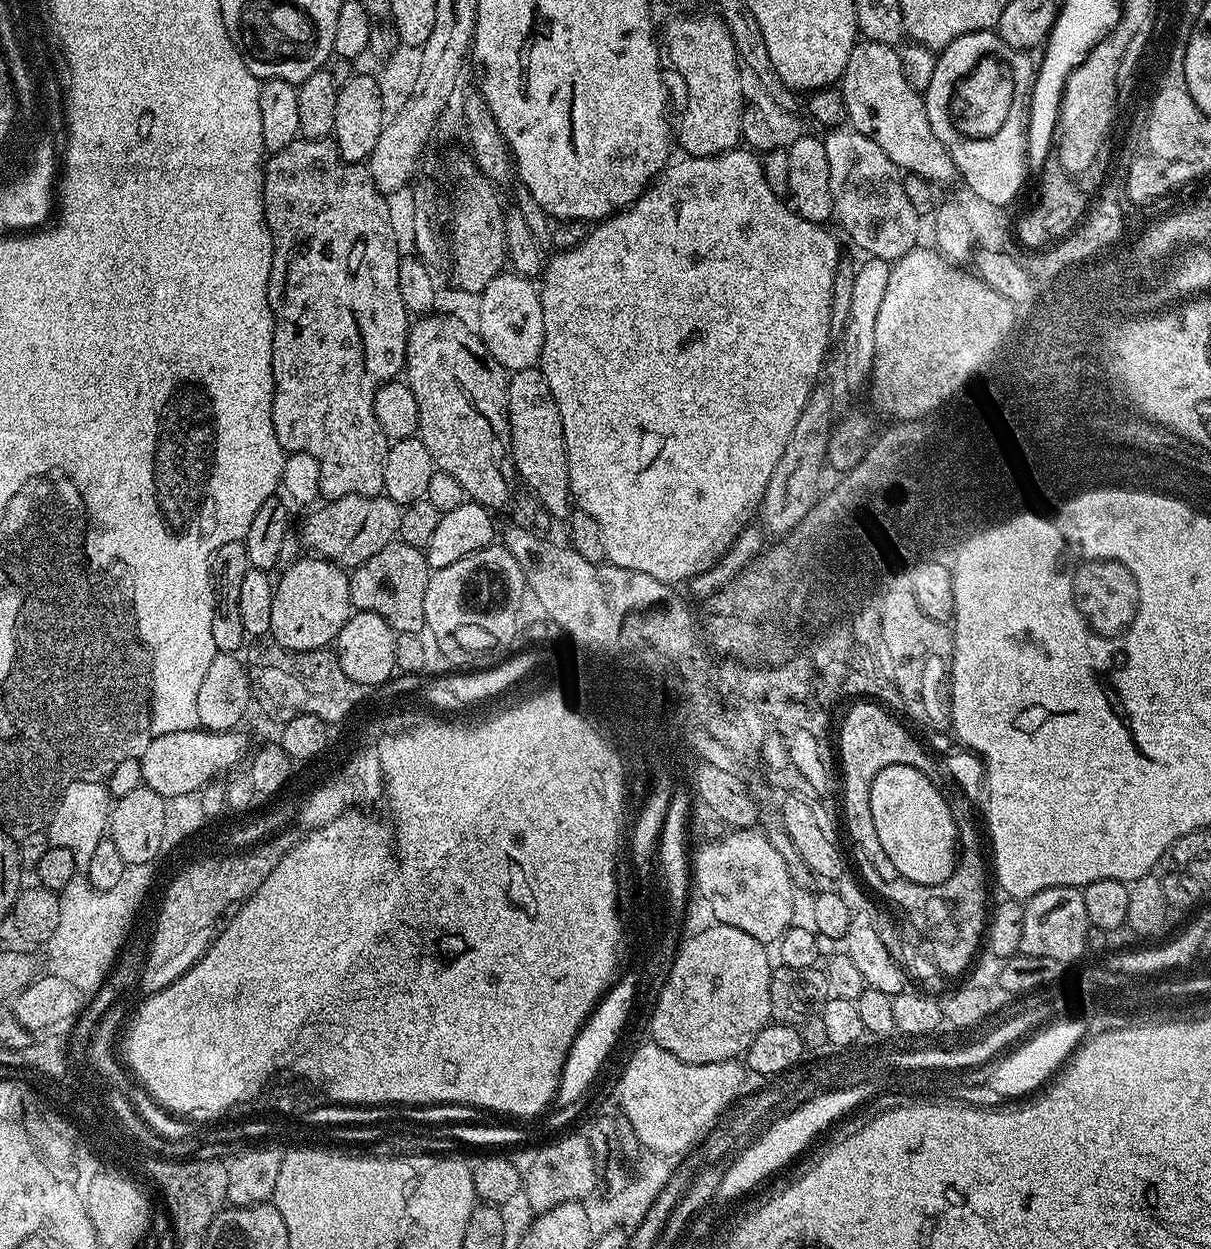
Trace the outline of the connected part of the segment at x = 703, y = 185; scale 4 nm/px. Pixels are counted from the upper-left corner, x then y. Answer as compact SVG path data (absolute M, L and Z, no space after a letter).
M737 146L731 152L721 152L719 156L683 157L685 160L673 159L664 171L649 184L647 190L628 208L623 208L615 216L601 220L589 231L580 244L564 251L557 251L547 257L542 269L542 279L538 284L540 301L542 302L542 322L544 323L544 345L538 361L540 373L546 378L550 386L550 394L554 394L554 402L558 402L558 414L562 418L562 434L566 442L566 458L568 459L568 473L570 474L570 490L575 507L581 512L590 514L598 527L602 529L602 542L606 542L607 563L617 564L626 570L638 570L642 574L650 574L650 578L658 578L658 582L680 586L680 583L691 582L696 576L708 568L715 566L726 551L735 542L745 527L757 519L761 511L767 484L775 467L778 466L790 434L802 415L803 407L810 398L812 388L821 379L820 367L824 364L824 355L828 352L828 335L832 332L832 287L836 284L836 263L840 260L840 248L836 240L823 224L815 224L796 213L796 209L789 206L781 197L770 190L770 182L766 182L766 174L761 157L744 146Z

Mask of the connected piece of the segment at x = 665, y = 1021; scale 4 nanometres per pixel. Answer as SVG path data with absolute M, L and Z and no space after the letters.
M710 924L683 941L670 974L663 977L660 997L655 997L650 1008L651 1043L691 1064L743 1057L750 1042L772 1020L770 978L774 964L768 961L769 949L734 926Z

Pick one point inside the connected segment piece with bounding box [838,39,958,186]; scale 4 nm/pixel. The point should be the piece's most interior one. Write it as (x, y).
(881, 104)

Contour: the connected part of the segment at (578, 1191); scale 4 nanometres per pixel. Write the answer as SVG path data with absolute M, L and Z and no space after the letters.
M564 1134L561 1140L556 1140L553 1144L548 1144L545 1148L540 1148L532 1156L532 1161L528 1164L528 1172L522 1176L522 1196L528 1199L528 1204L533 1208L533 1213L539 1214L550 1210L559 1204L565 1204L571 1200L577 1202L587 1201L587 1196L596 1188L596 1167L598 1161L590 1150L587 1135L572 1136L576 1134Z

